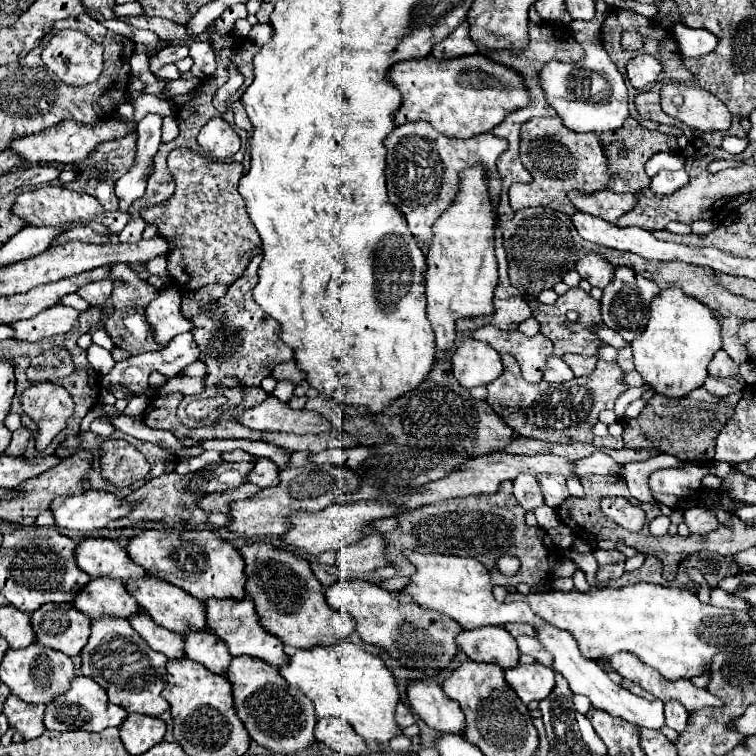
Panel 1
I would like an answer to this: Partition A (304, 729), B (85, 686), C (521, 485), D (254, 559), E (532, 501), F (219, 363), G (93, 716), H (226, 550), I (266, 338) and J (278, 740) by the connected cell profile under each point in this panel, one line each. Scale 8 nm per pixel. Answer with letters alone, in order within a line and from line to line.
A J
B G
C E
D
F I
H

